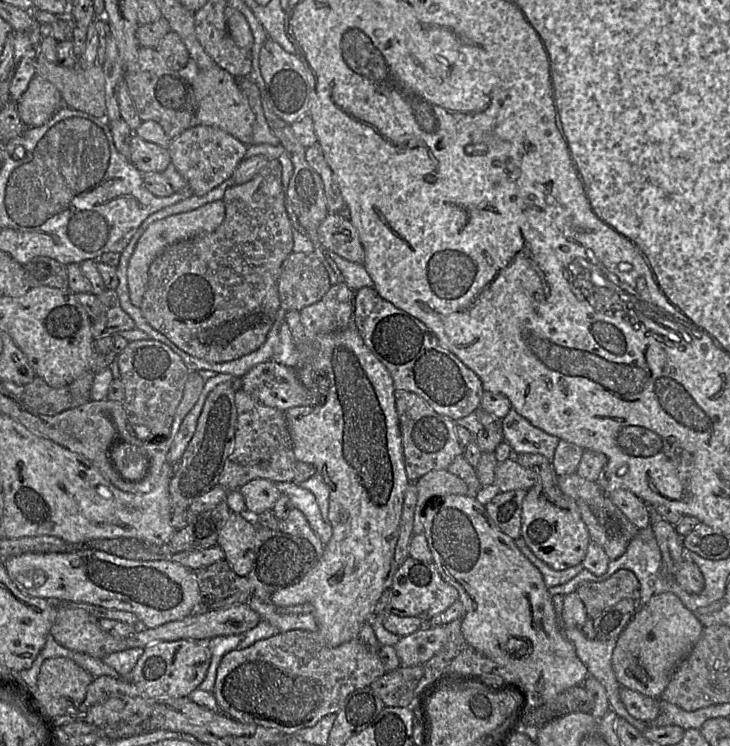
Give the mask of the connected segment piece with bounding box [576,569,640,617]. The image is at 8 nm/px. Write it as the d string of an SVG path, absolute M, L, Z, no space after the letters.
M620 569L604 581L582 583L576 593L584 603L588 617L594 617L623 599L639 600L639 589L636 575L630 570Z

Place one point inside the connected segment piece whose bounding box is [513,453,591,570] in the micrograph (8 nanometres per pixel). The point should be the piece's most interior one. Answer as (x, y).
(552, 527)

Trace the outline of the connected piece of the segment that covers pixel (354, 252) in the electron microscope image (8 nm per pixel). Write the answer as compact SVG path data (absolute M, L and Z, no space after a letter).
M328 213L318 227L317 235L326 250L349 262L364 264L364 249L349 218L337 213Z

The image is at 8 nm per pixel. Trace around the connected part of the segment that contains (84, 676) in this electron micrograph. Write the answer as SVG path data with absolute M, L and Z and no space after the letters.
M66 657L50 658L43 662L36 689L33 692L41 710L51 718L68 714L67 711L75 711L85 700L88 686L95 678Z

